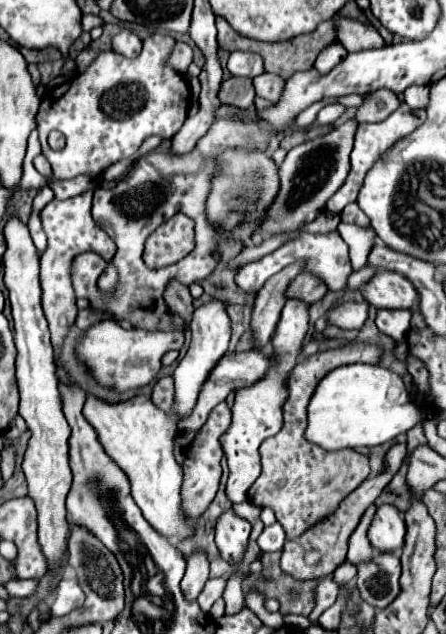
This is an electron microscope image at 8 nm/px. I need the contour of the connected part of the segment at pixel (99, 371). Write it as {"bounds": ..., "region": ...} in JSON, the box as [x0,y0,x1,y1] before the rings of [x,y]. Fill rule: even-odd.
{"bounds":[78,320,184,392],"region":[[[106,320],[86,330],[78,344],[78,356],[92,370],[92,376],[108,388],[120,392],[144,386],[156,378],[162,368],[162,356],[170,350],[184,346],[184,332],[162,332],[162,330],[124,330],[118,322]]]}

